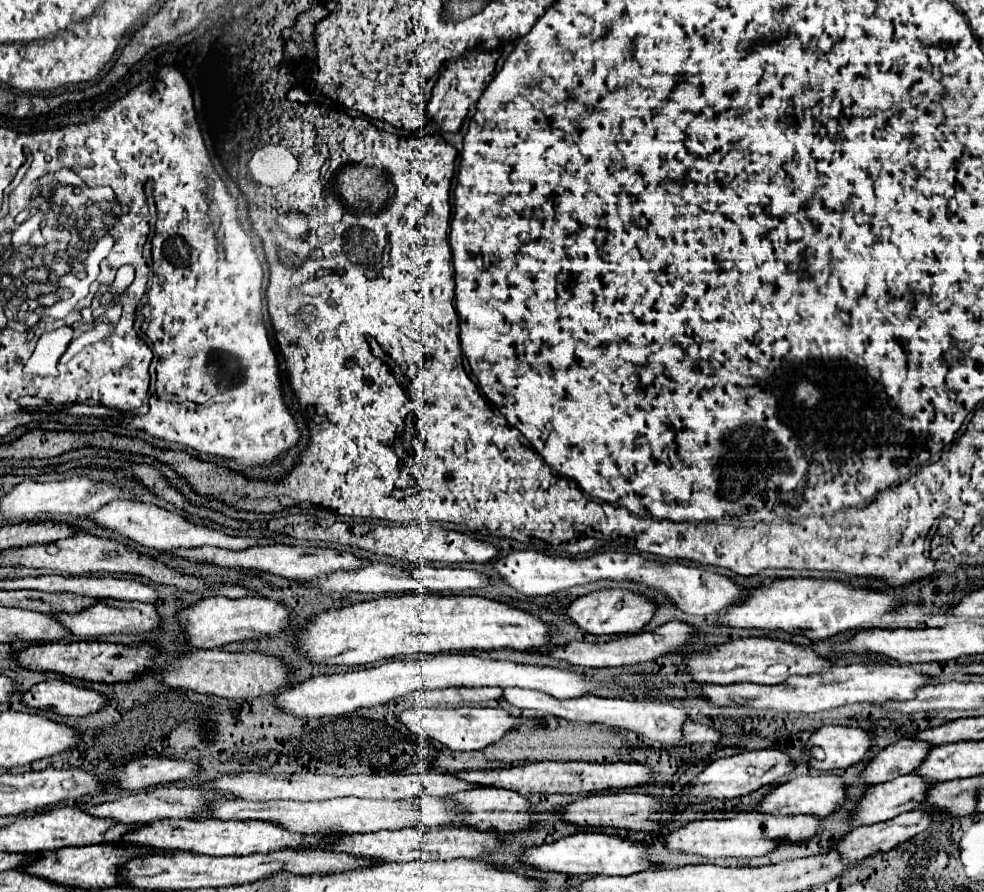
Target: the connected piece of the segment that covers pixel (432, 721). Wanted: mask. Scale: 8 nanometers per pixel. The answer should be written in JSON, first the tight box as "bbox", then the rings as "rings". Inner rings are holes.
{"bbox":[400,706,522,750],"rings":[[[460,706],[460,708],[408,708],[400,716],[400,722],[422,738],[434,738],[450,750],[482,750],[488,744],[498,742],[506,732],[520,726],[522,718],[510,716],[502,708],[478,708],[478,706]]]}

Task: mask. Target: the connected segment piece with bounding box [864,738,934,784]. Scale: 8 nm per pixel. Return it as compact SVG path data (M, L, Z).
M916 738L898 740L896 744L890 744L876 754L876 758L866 768L864 780L868 784L882 784L898 778L900 774L914 772L926 760L932 748L934 746L930 746L928 742Z

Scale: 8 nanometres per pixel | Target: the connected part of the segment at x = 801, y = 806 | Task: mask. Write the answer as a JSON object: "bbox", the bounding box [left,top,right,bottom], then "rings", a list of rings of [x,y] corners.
{"bbox":[756,772,848,816],"rings":[[[824,772],[816,776],[798,776],[790,778],[788,782],[780,784],[774,788],[756,808],[756,812],[768,812],[768,814],[818,814],[818,816],[828,816],[836,808],[840,808],[848,800],[846,794],[846,784],[838,774]]]}

